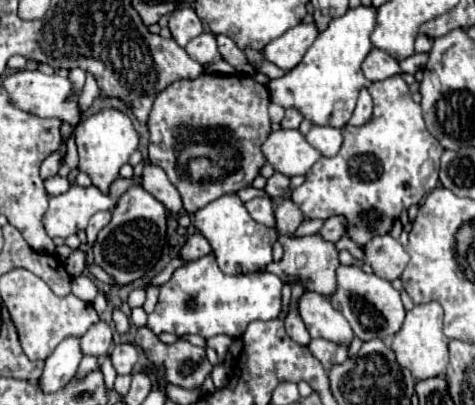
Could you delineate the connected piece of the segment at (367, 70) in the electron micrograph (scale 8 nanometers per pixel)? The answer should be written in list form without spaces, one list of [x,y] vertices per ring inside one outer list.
[[[373,49],[363,63],[363,73],[369,81],[383,81],[383,79],[389,79],[393,75],[399,75],[401,67],[399,67],[399,61],[395,57],[387,55],[385,51]]]

